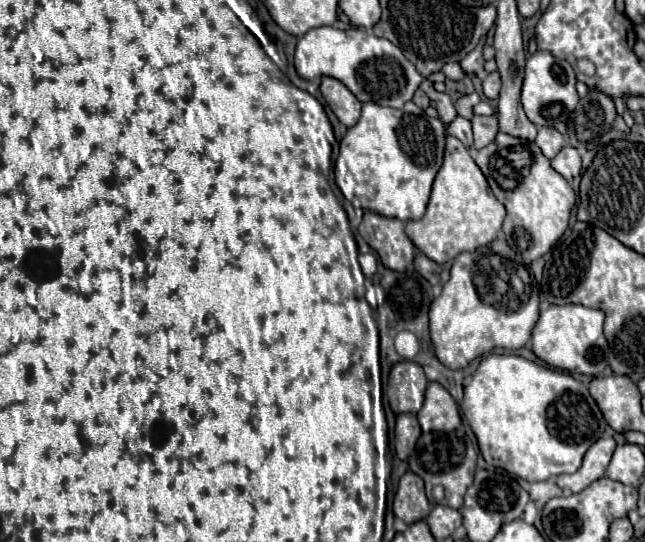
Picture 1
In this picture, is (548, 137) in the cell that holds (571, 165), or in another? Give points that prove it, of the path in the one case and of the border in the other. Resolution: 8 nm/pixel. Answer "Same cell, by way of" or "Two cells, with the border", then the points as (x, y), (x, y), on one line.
Two cells, with the border (550, 159), (553, 159), (556, 156), (556, 153), (559, 153), (560, 149), (564, 148), (568, 143)

